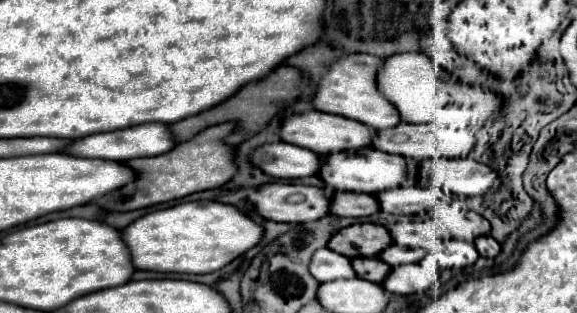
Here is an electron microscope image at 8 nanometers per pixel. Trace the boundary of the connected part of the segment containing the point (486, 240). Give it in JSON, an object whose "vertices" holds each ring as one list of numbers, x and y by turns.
{"vertices":[[491,235,479,237,479,239,475,241,475,245,477,245,477,251,479,251,481,257,491,257,491,259,495,259,495,257,501,253,501,245,499,245,497,241,493,241]]}

